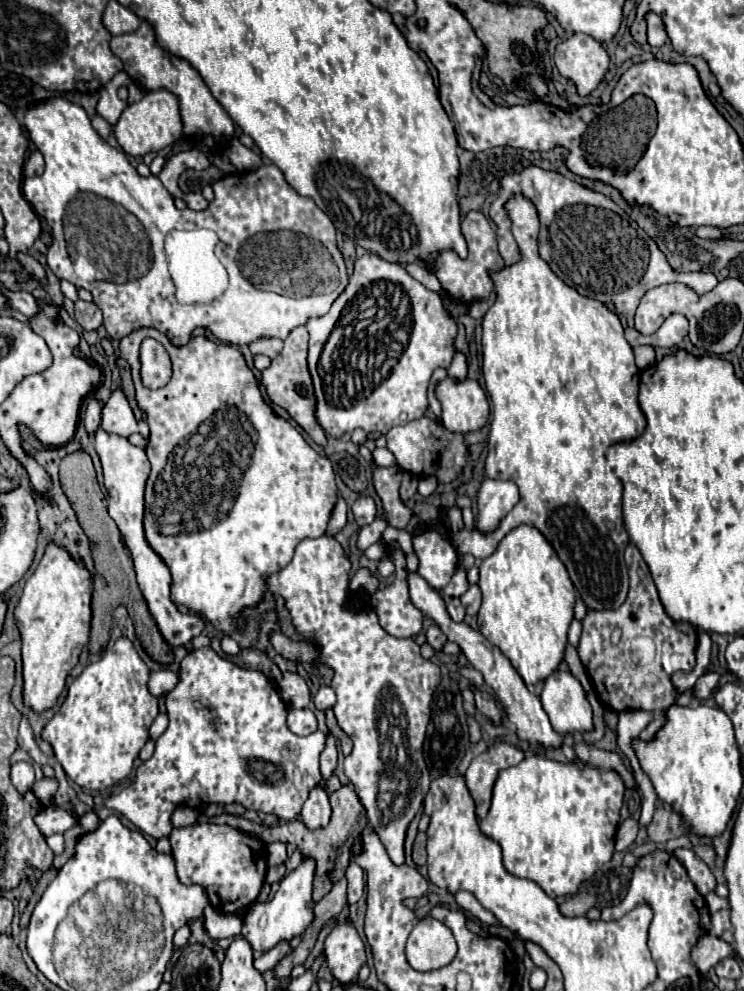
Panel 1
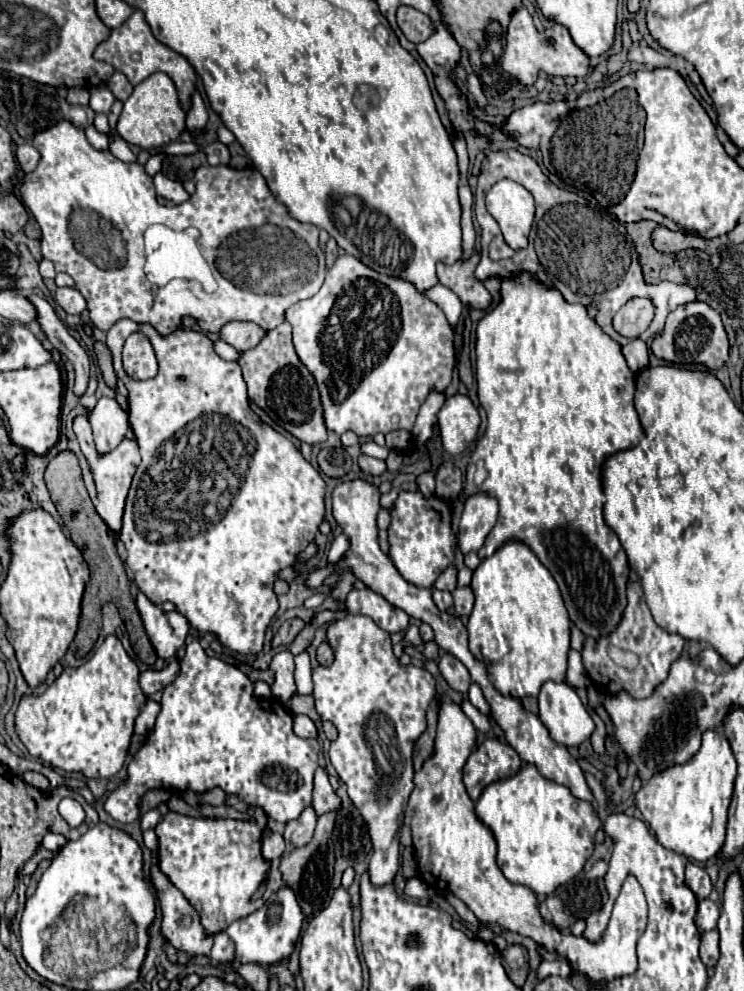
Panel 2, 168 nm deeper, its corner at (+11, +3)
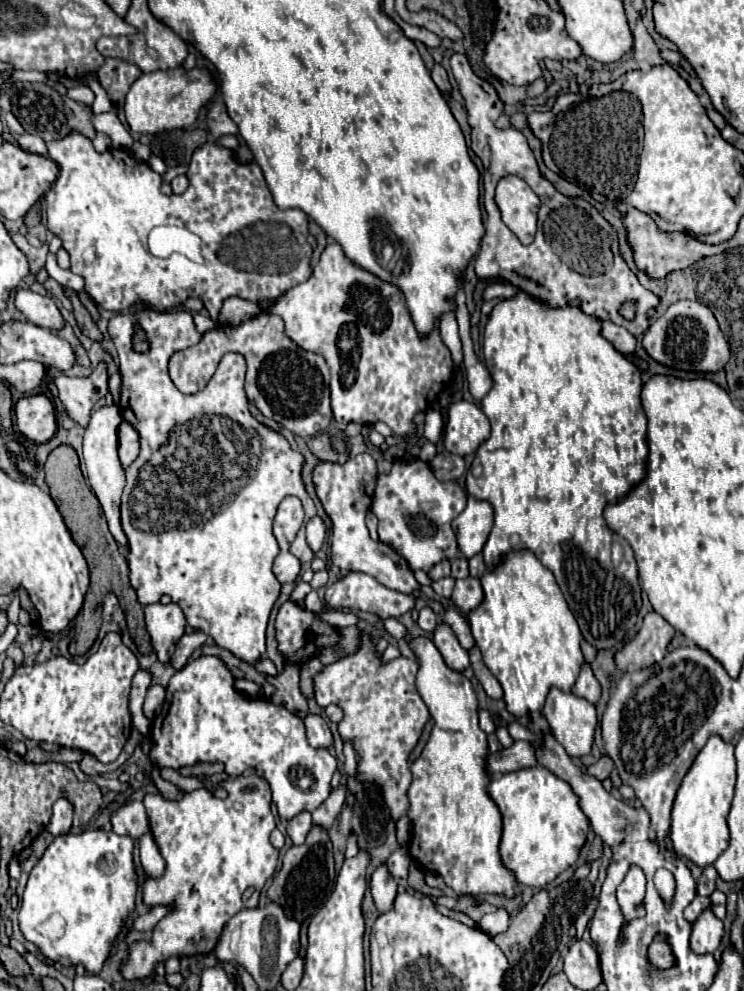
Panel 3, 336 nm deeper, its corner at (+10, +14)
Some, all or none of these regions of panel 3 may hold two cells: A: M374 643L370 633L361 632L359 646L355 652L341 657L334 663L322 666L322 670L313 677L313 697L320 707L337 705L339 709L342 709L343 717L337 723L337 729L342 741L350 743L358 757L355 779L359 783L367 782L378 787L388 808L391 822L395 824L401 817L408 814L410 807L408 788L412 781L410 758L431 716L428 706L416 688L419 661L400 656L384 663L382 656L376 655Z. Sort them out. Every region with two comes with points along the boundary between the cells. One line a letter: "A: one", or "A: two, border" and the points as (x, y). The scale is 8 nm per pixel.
A: one

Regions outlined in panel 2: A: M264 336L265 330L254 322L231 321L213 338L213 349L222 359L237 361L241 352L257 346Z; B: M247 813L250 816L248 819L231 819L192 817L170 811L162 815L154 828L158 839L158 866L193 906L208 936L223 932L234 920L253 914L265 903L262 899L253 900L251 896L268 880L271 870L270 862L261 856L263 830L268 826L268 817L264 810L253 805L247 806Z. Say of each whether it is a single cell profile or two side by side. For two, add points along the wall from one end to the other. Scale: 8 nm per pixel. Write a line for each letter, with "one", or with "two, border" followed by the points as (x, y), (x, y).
A: two, border (216, 337), (223, 339), (240, 352)
B: one

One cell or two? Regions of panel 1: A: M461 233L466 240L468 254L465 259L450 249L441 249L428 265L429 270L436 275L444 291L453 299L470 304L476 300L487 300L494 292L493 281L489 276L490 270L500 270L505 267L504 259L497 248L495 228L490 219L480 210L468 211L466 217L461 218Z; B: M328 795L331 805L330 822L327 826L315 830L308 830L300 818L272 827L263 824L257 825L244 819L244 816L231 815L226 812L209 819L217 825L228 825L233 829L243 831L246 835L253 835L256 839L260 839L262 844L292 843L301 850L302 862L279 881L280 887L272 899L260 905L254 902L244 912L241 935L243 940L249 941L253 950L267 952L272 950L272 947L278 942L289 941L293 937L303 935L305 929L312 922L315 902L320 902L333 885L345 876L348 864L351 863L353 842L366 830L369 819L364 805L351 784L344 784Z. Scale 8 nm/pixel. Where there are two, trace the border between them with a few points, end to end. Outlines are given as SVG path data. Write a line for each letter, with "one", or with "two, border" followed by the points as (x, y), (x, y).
A: one
B: two, border (303, 858), (309, 856), (315, 862), (312, 883), (312, 900), (314, 902)

